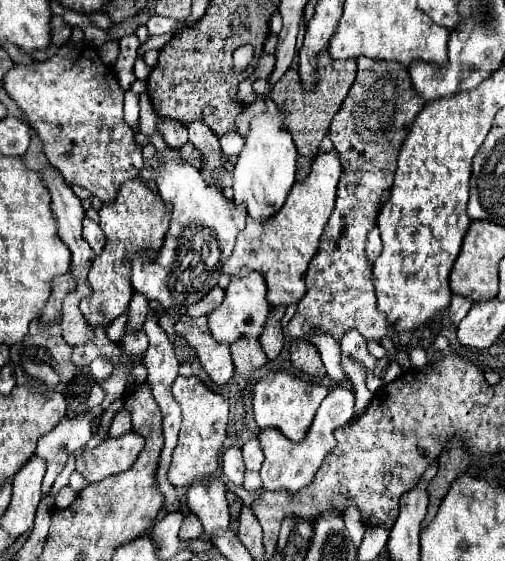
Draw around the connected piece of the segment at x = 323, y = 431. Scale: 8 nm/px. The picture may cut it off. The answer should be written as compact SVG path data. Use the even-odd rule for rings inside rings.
M337 385L335 389L329 391L329 395L319 405L315 419L313 419L313 425L309 427L303 441L291 441L287 437L283 437L281 431L271 429L271 427L261 429L259 431L259 443L261 443L261 449L265 453L265 461L261 467L263 487L271 489L271 491L285 489L291 493L299 491L301 487L307 487L313 481L313 477L315 477L317 469L321 467L321 463L325 461L325 457L337 447L333 431L337 427L347 425L353 419L353 405L355 405L353 389L349 389L345 385Z

